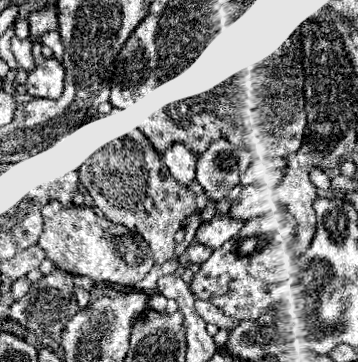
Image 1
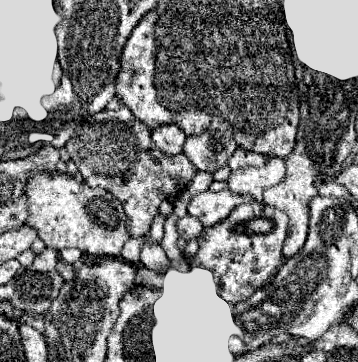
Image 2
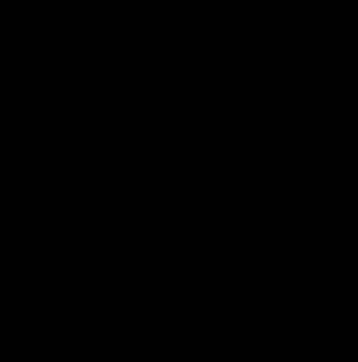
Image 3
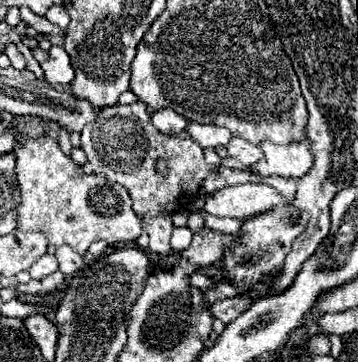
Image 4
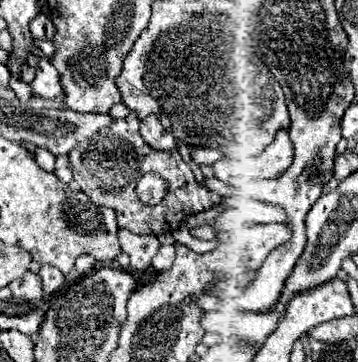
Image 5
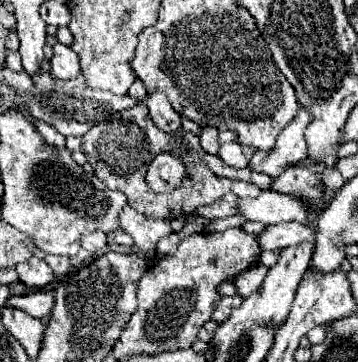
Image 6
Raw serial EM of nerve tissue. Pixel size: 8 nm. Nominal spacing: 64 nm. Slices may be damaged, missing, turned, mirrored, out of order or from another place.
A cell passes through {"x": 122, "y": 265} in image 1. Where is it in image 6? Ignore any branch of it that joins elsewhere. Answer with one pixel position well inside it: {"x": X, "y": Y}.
{"x": 47, "y": 195}

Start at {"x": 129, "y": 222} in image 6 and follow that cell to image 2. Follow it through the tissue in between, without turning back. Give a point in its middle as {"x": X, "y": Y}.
{"x": 153, "y": 257}

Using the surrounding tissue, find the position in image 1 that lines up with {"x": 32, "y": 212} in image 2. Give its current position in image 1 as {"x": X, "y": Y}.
{"x": 44, "y": 231}

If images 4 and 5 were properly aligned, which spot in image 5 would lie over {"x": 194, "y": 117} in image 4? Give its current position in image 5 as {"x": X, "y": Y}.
{"x": 185, "y": 139}

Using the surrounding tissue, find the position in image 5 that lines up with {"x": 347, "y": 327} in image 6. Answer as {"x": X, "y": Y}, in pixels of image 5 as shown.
{"x": 340, "y": 329}

